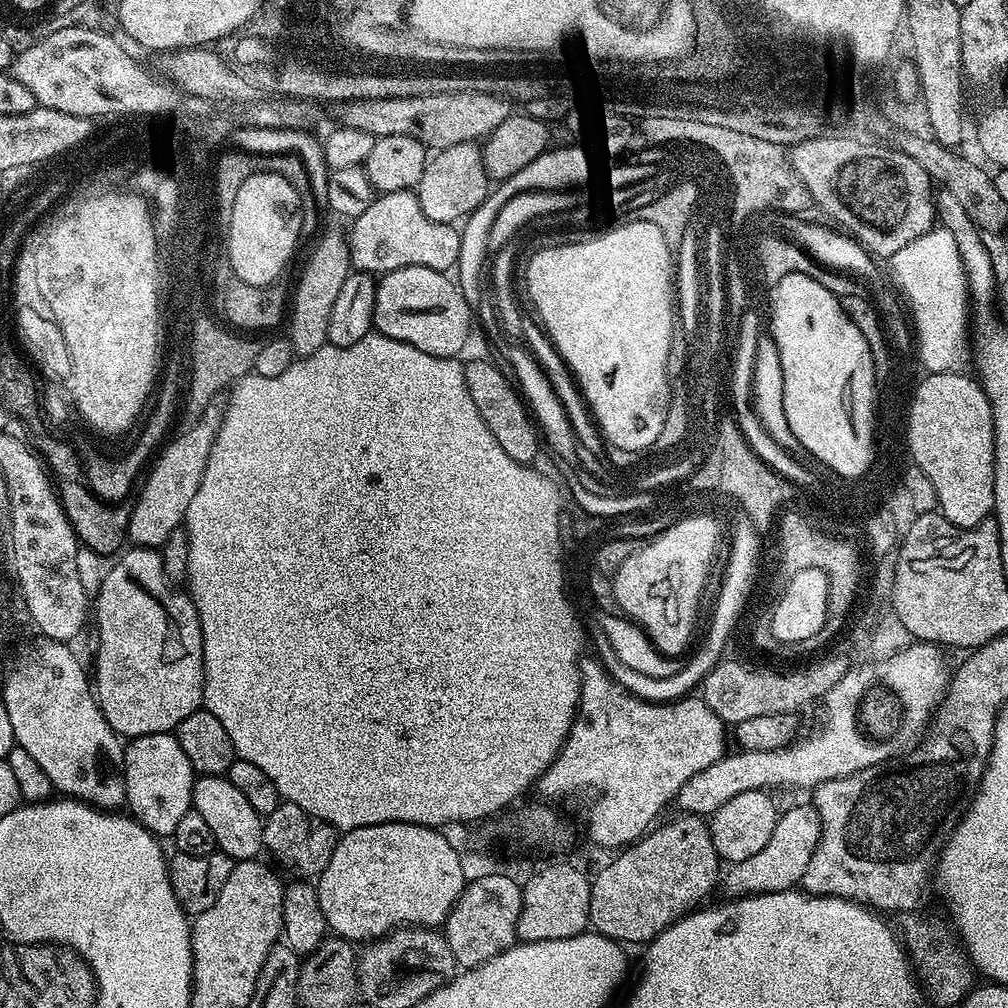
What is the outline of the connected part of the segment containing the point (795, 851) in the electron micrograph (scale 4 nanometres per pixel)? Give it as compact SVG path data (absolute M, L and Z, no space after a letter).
M815 807L792 808L781 815L774 826L774 834L758 854L731 865L726 872L729 893L740 896L757 896L760 892L787 892L795 889L806 874L806 866L820 841L820 818Z

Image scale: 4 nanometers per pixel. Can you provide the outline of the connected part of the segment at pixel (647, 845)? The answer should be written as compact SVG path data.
M691 814L677 817L669 824L653 827L639 840L617 851L613 855L616 857L597 876L591 877L588 911L591 931L621 946L644 946L711 894L716 879L719 876L721 879L722 861L714 850L708 824Z

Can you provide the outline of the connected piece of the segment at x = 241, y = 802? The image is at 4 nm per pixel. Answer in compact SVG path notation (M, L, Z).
M197 775L192 781L192 808L210 825L217 849L233 861L255 860L261 855L264 848L262 818L227 778Z

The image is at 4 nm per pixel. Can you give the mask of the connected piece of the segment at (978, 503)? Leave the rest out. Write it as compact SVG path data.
M953 370L926 375L927 384L920 388L920 393L916 396L916 412L912 412L912 429L908 434L907 451L911 453L917 467L924 471L926 478L934 482L940 515L959 528L973 528L989 519L996 506L994 498L996 435L992 407L983 388L971 375L963 376L962 373L963 371Z

